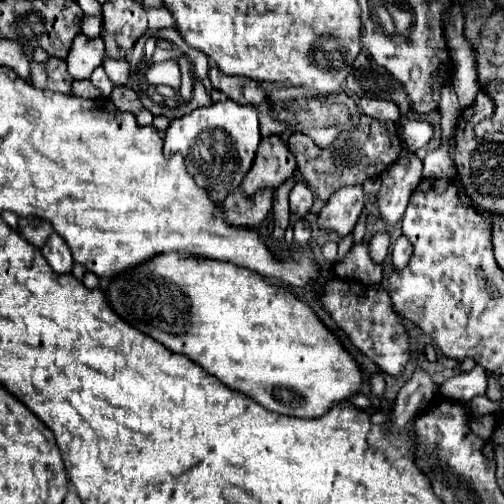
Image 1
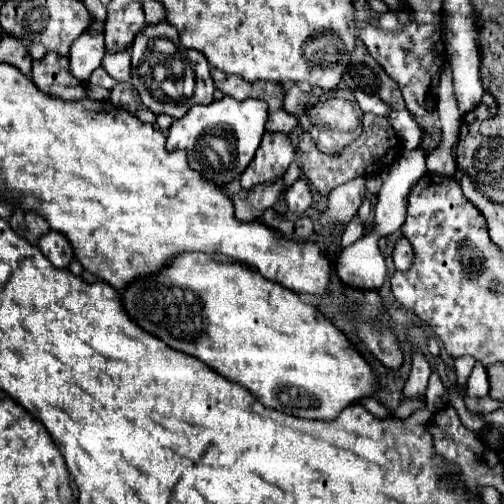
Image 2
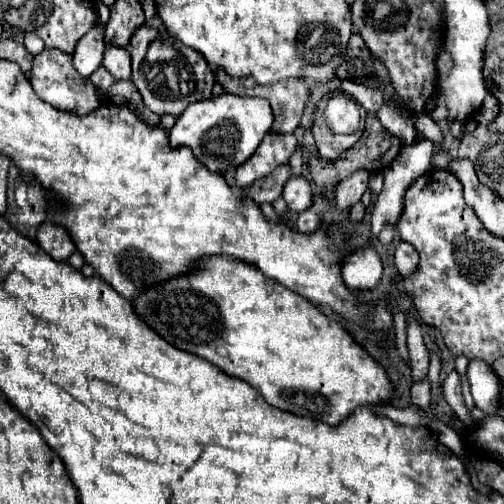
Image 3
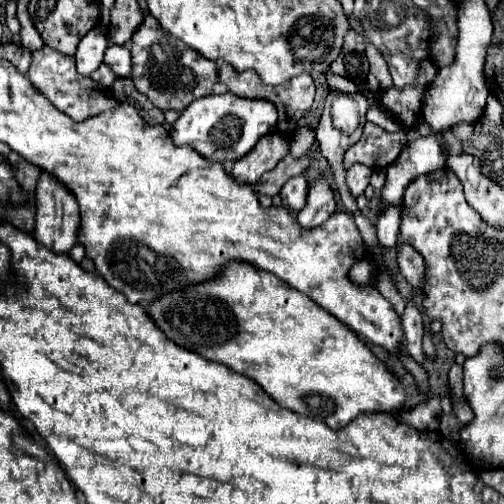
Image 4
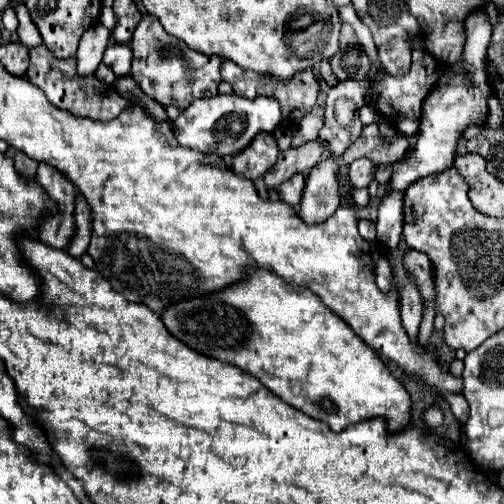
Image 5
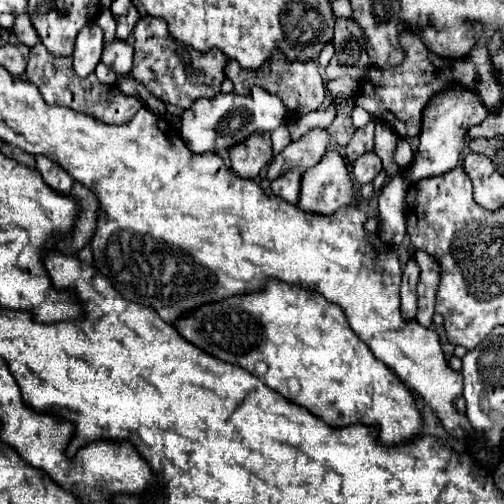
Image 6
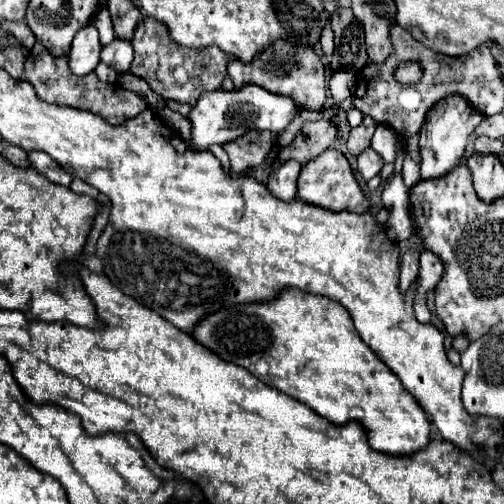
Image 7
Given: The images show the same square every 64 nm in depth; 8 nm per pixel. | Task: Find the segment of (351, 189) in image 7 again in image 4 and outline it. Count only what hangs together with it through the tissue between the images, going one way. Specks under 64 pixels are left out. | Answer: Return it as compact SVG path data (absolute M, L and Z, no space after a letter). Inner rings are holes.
M320 176L308 190L308 202L298 212L298 224L302 228L318 228L324 224L332 214L336 212L336 200L334 192L326 180L326 176Z

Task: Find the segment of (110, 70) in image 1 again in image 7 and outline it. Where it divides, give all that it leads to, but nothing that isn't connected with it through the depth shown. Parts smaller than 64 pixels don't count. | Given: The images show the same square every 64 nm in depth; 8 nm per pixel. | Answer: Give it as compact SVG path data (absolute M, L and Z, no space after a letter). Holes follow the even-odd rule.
M114 38L112 44L102 48L102 62L116 68L120 74L130 70L132 56L134 56L134 50L132 50L132 44L128 40Z

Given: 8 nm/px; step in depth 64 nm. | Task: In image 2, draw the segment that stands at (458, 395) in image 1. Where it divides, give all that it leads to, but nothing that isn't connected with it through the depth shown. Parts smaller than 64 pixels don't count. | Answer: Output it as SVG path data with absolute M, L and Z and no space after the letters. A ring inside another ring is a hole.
M476 364L472 374L468 376L466 394L468 396L476 396L476 398L488 396L488 374L486 374L486 368L482 364Z

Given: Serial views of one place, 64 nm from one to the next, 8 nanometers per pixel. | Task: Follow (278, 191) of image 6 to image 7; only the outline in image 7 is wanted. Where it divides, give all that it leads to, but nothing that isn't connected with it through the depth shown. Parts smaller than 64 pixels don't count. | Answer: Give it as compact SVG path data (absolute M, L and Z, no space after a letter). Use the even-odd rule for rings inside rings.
M294 160L284 164L282 168L278 168L270 180L268 180L268 190L288 202L288 200L294 200L296 198L296 180L298 180L298 174L300 174L300 164L296 164Z

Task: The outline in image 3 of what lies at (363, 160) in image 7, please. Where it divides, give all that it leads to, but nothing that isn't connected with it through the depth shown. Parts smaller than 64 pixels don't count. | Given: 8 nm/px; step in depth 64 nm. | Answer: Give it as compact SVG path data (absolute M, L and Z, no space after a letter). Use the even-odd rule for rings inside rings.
M354 172L348 180L342 180L334 190L336 208L350 210L354 204L358 204L368 188L368 176L368 172Z

